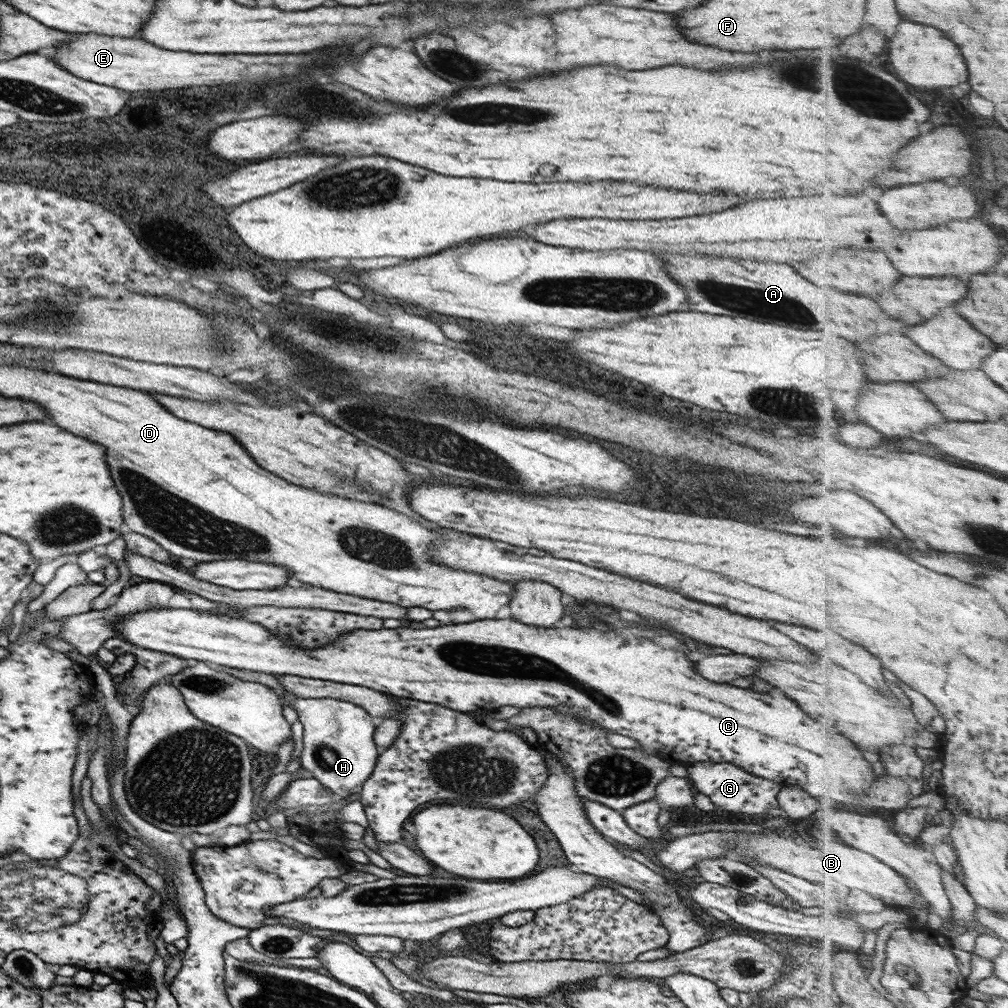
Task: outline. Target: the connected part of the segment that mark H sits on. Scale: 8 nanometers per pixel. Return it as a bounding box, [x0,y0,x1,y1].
[279,696,378,797]

